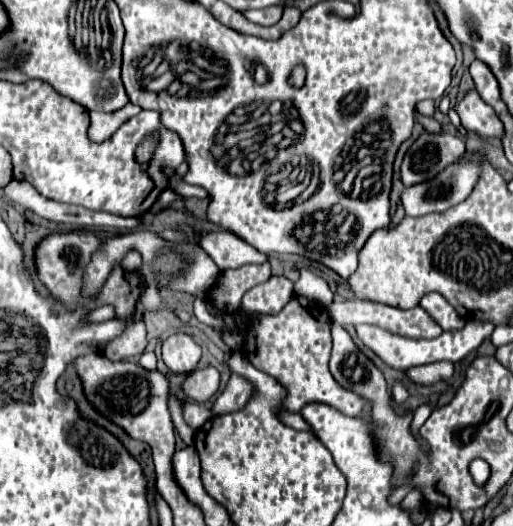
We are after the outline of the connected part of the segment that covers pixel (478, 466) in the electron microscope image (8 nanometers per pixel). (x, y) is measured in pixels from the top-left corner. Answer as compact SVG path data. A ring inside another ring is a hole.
M475 458L469 464L469 472L471 472L471 476L473 476L473 480L475 480L477 486L485 486L487 480L489 480L489 476L491 476L491 466L485 460Z

